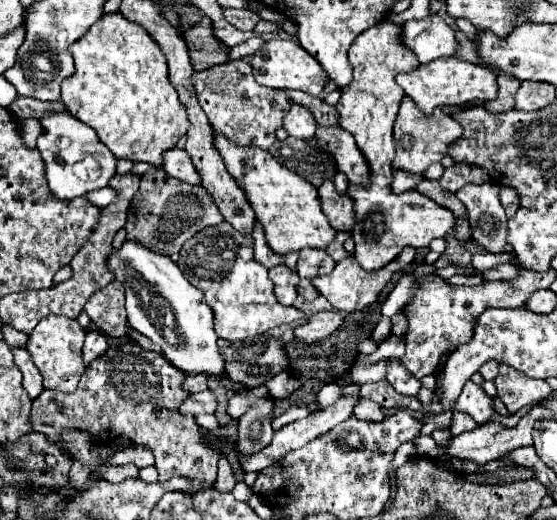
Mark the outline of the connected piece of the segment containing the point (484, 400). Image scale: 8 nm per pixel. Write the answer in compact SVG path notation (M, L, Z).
M472 381L464 383L464 389L460 393L460 397L456 399L456 403L452 405L454 411L466 413L470 415L478 425L486 423L496 411L492 409L492 397L488 397L478 385L474 385Z

